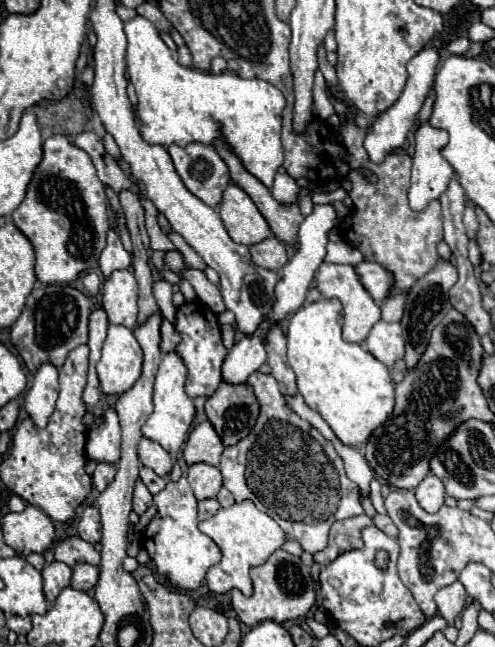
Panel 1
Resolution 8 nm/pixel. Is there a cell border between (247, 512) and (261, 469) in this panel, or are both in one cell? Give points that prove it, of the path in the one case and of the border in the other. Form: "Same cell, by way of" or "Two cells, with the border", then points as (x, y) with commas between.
Two cells, with the border (235, 503), (252, 500), (258, 510), (265, 512), (272, 520), (278, 523), (278, 526), (286, 533), (288, 540)

